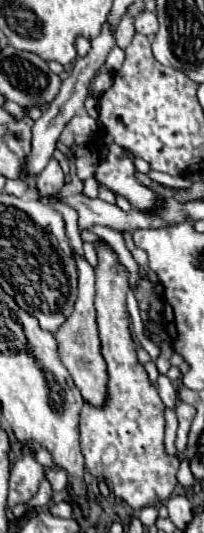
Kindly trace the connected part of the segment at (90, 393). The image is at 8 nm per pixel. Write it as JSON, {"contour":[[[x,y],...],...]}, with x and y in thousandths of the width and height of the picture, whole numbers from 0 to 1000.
{"contour":[[[368,482],[377,505],[387,505],[387,557],[368,568],[368,587],[319,602],[309,617],[270,629],[289,644],[289,666],[358,707],[368,722],[387,726],[397,741],[417,752],[446,752],[446,760],[505,760],[505,745],[525,741],[525,692],[505,685],[505,666],[485,662],[485,621],[475,621],[475,602],[466,602],[466,508],[456,501],[407,486]]]}

